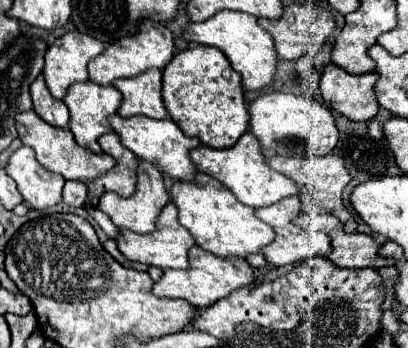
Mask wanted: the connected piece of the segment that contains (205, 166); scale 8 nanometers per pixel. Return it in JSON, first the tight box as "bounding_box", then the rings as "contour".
{"bounding_box":[189,132,299,208],"contour":[[[245,132],[237,140],[237,144],[227,148],[227,150],[215,150],[215,148],[209,148],[209,146],[197,146],[197,148],[191,150],[189,156],[191,156],[191,160],[193,160],[193,164],[195,164],[195,168],[199,172],[205,172],[207,176],[211,176],[211,178],[219,180],[221,184],[225,184],[241,204],[251,206],[251,208],[271,206],[271,204],[279,202],[281,198],[293,196],[299,190],[293,180],[289,180],[287,176],[271,170],[265,164],[259,142],[251,132]]]}

